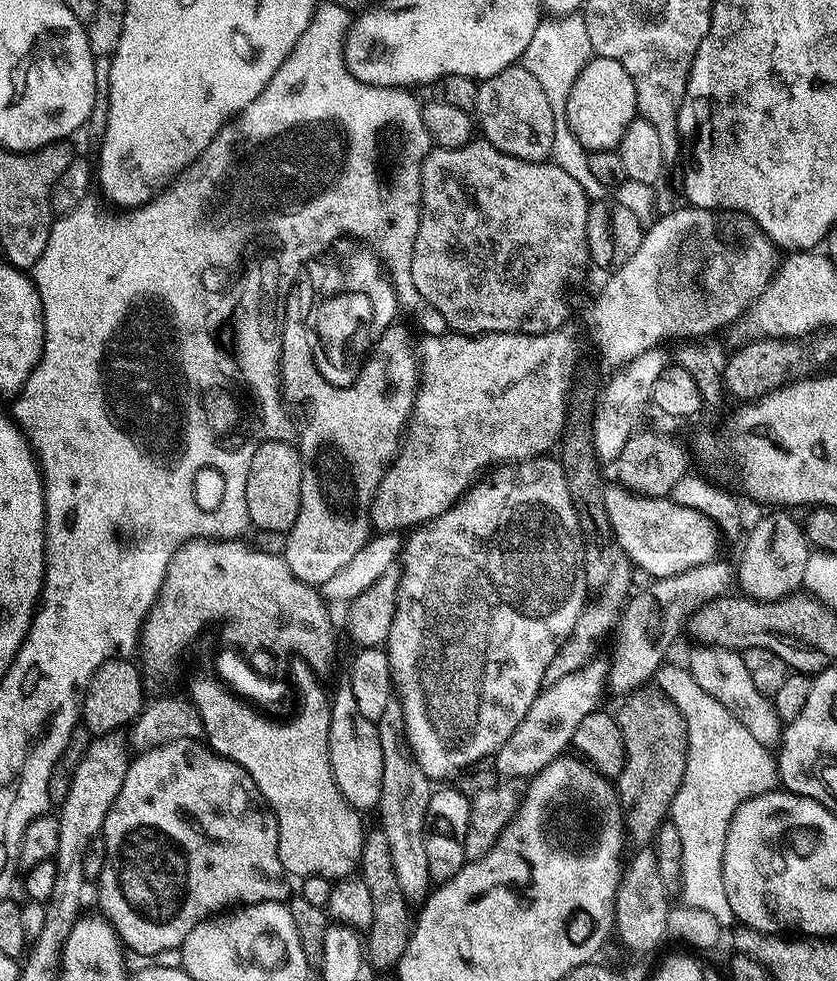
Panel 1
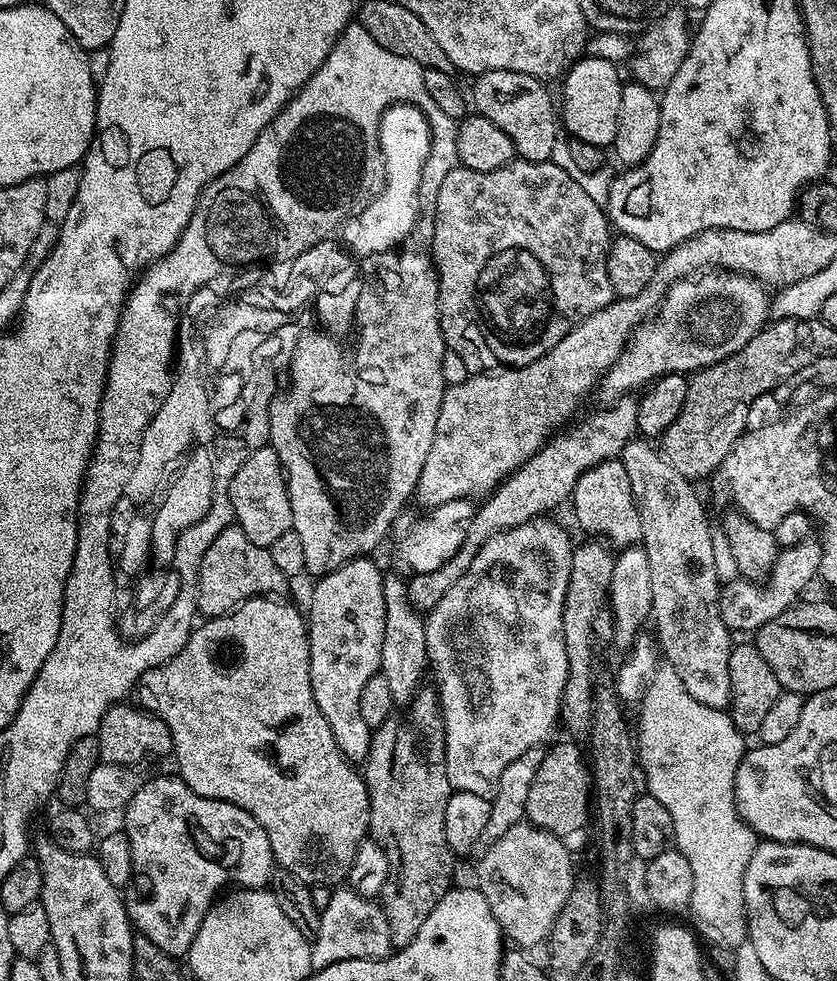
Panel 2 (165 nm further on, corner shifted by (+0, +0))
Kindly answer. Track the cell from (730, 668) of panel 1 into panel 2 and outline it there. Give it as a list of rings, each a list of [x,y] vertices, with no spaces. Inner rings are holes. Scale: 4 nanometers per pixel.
[[[644,438],[629,440],[618,459],[626,466],[630,477],[630,490],[640,519],[640,539],[642,547],[649,556],[651,585],[653,587],[653,606],[651,623],[656,623],[655,639],[663,659],[682,678],[682,686],[690,698],[698,698],[702,706],[727,709],[732,702],[730,690],[730,654],[734,647],[733,633],[720,617],[721,582],[714,566],[714,544],[712,528],[708,525],[708,512],[696,493],[697,485],[687,480],[664,457],[655,443]]]

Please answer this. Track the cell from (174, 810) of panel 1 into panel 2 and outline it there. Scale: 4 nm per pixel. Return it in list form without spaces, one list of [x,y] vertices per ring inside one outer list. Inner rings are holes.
[[[179,775],[156,776],[141,783],[124,808],[122,819],[122,831],[130,838],[132,859],[132,880],[123,893],[128,918],[139,935],[150,938],[166,954],[187,957],[194,934],[198,934],[198,926],[202,926],[202,918],[217,899],[219,888],[264,888],[271,881],[274,861],[266,830],[240,805],[194,794]]]

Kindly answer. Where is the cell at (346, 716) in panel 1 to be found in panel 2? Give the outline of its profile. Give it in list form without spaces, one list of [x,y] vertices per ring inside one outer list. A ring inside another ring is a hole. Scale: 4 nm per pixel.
[[[372,558],[347,560],[313,583],[312,601],[306,607],[314,702],[318,702],[338,750],[349,762],[367,760],[372,741],[373,729],[366,726],[358,702],[362,686],[378,675],[382,662],[382,638],[386,634],[384,577]]]

